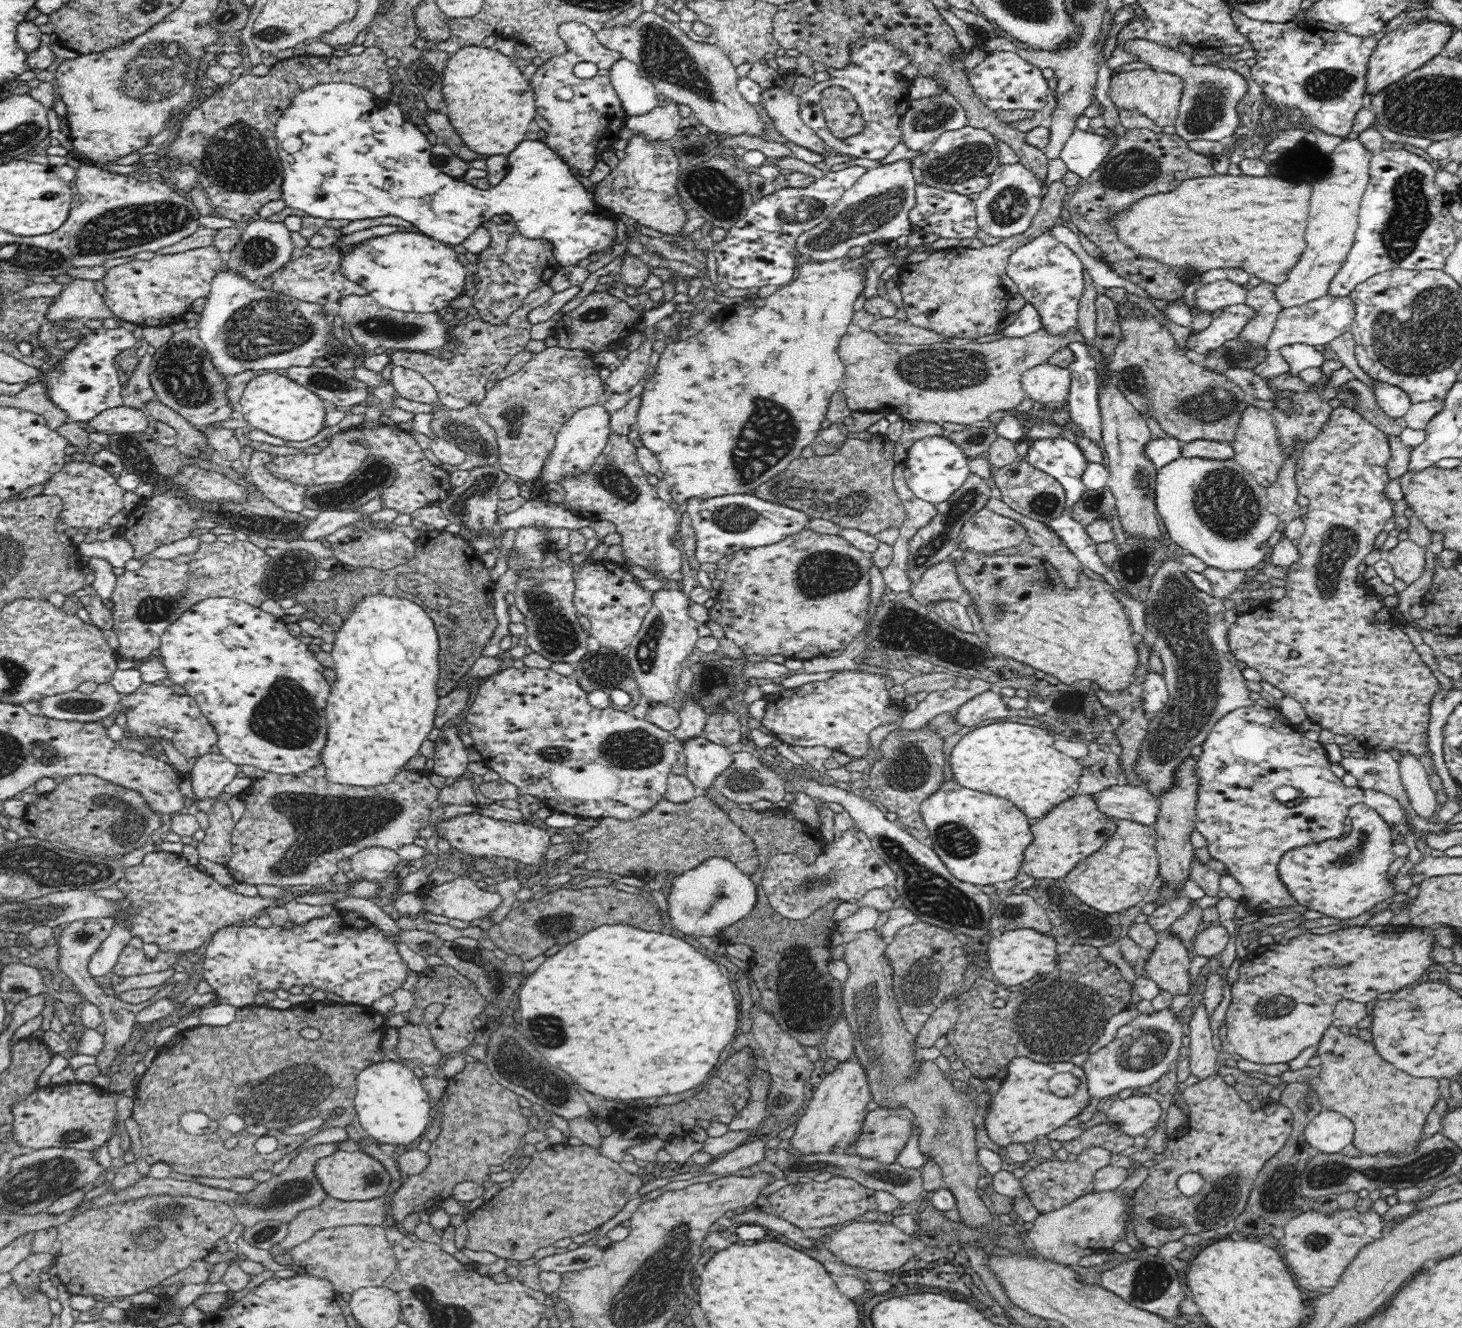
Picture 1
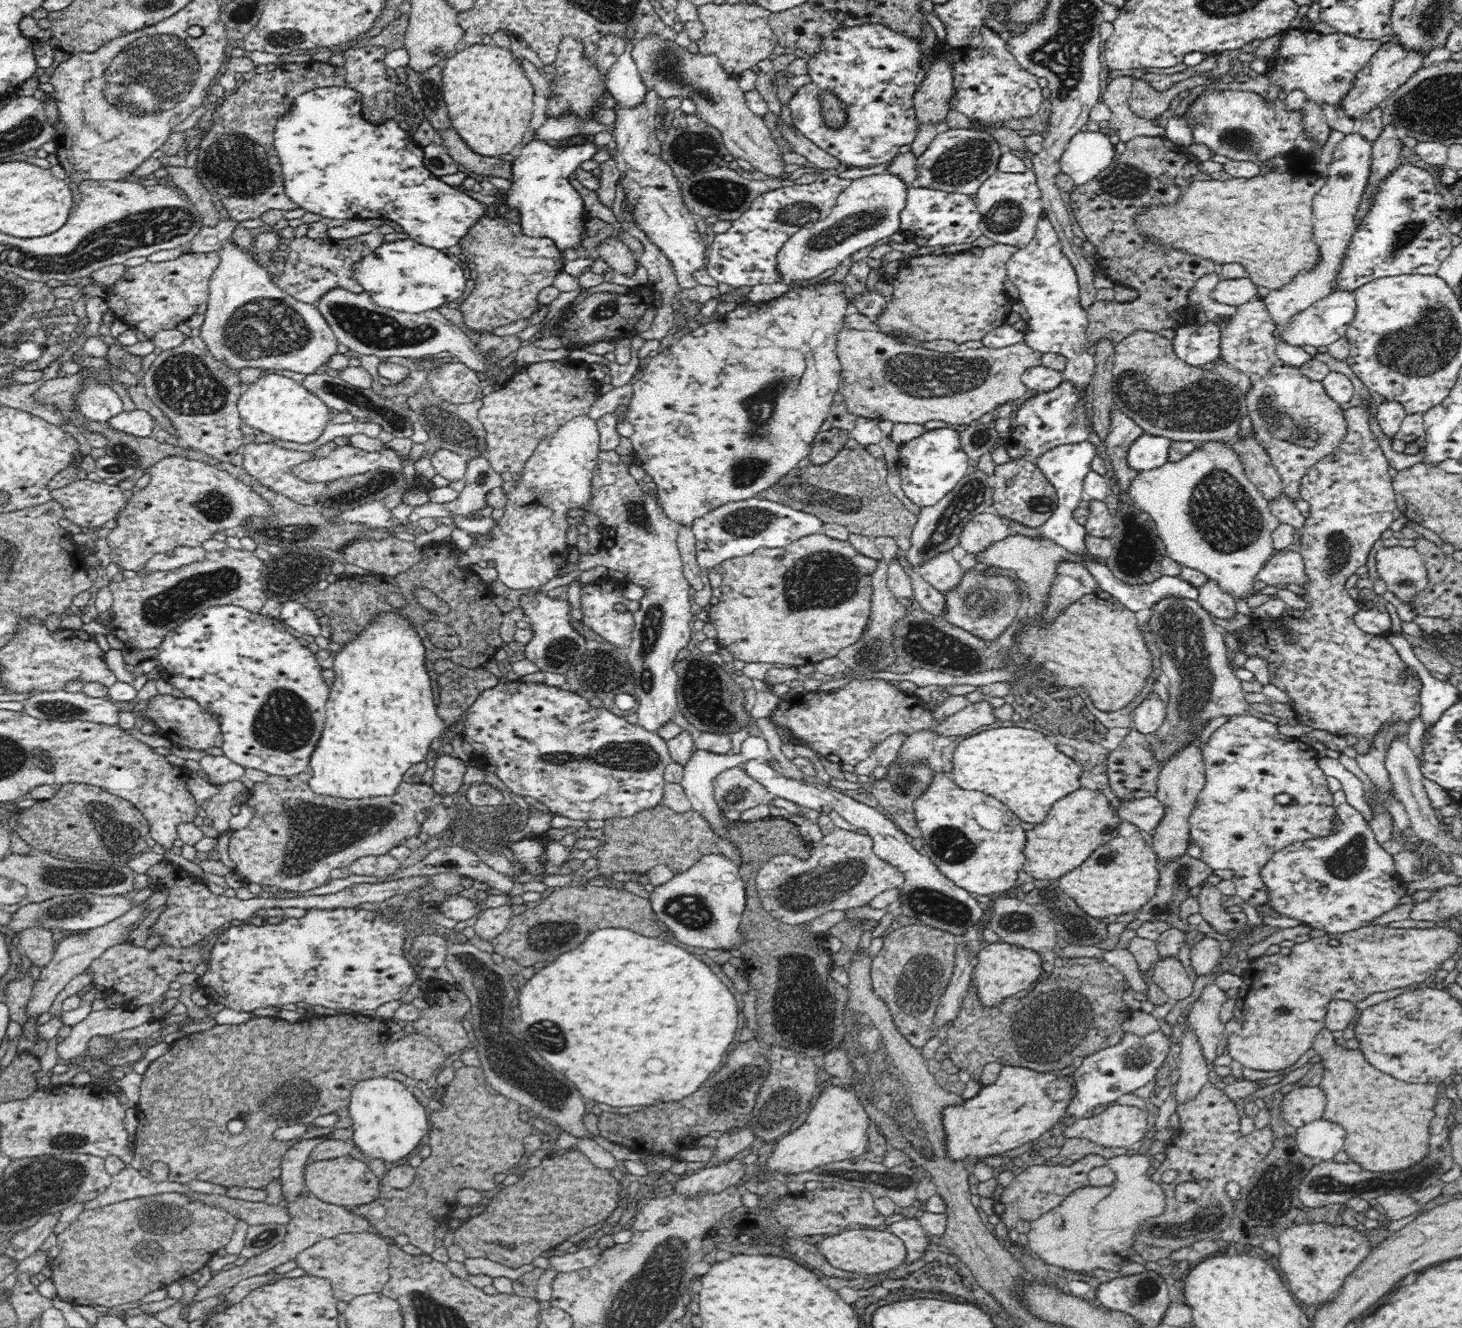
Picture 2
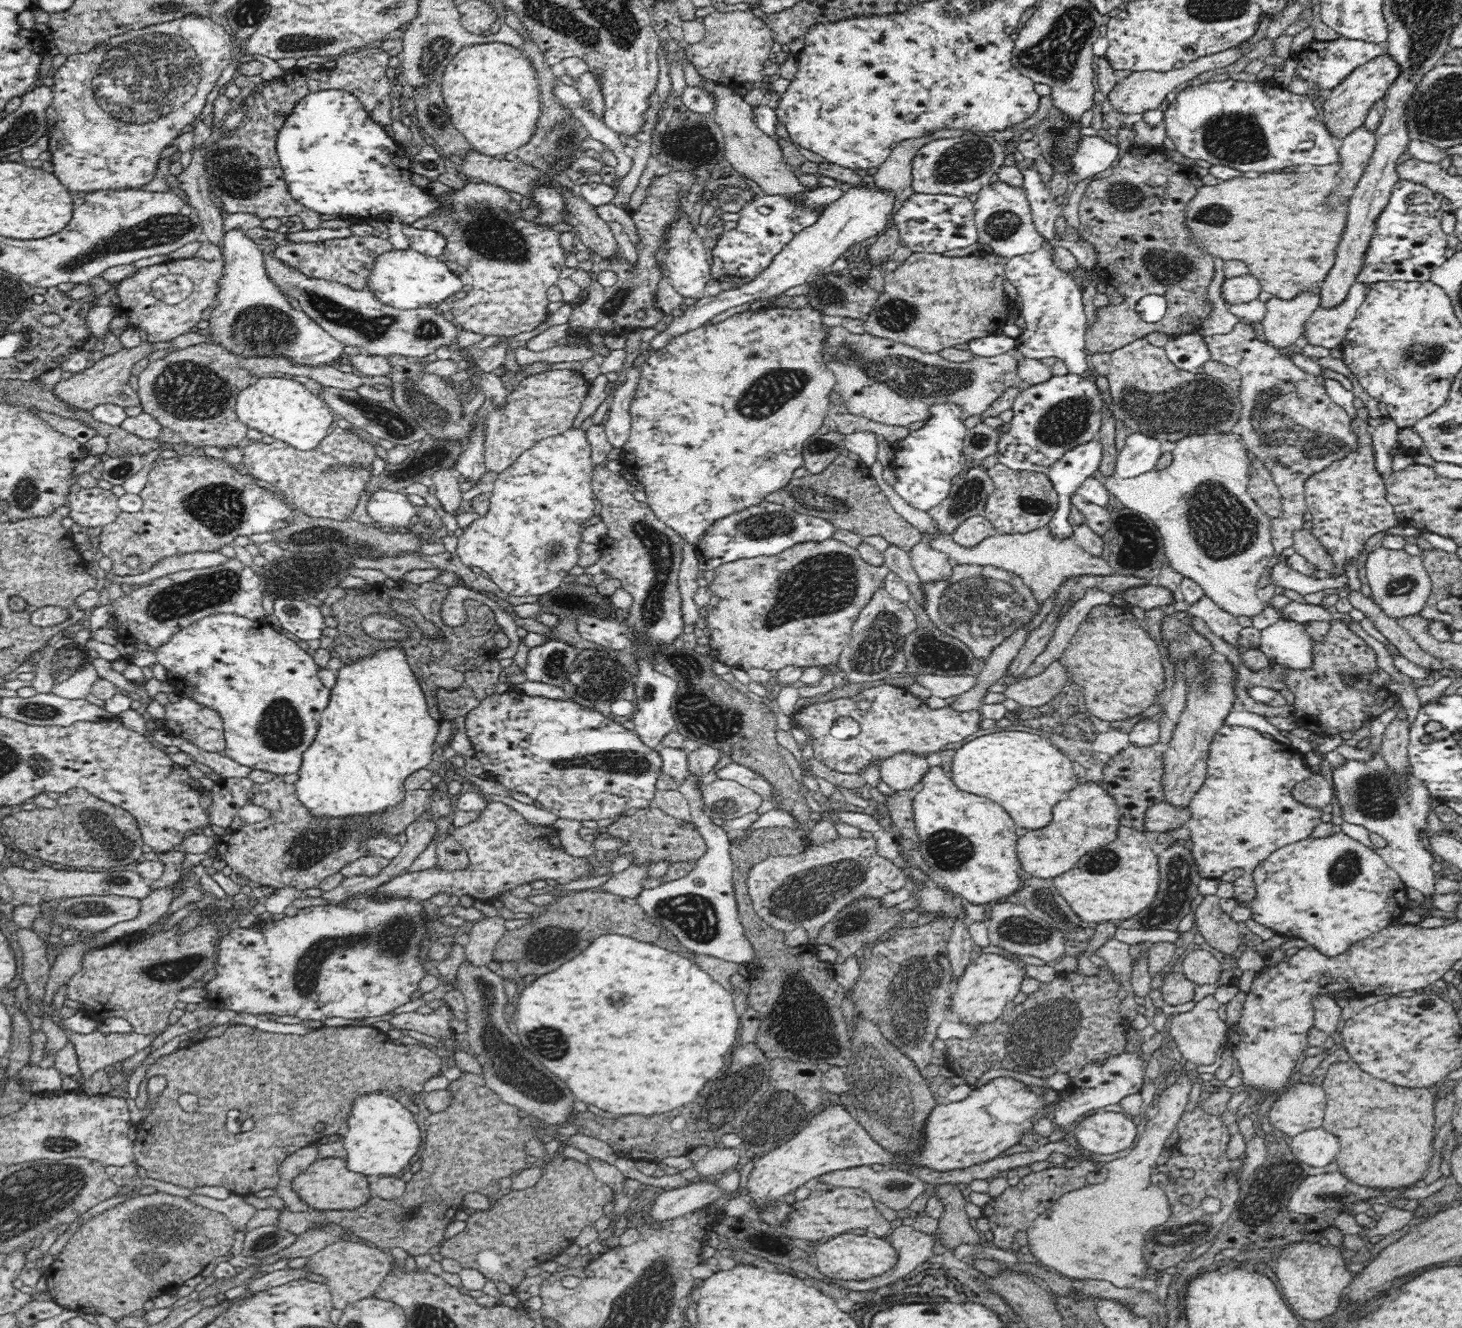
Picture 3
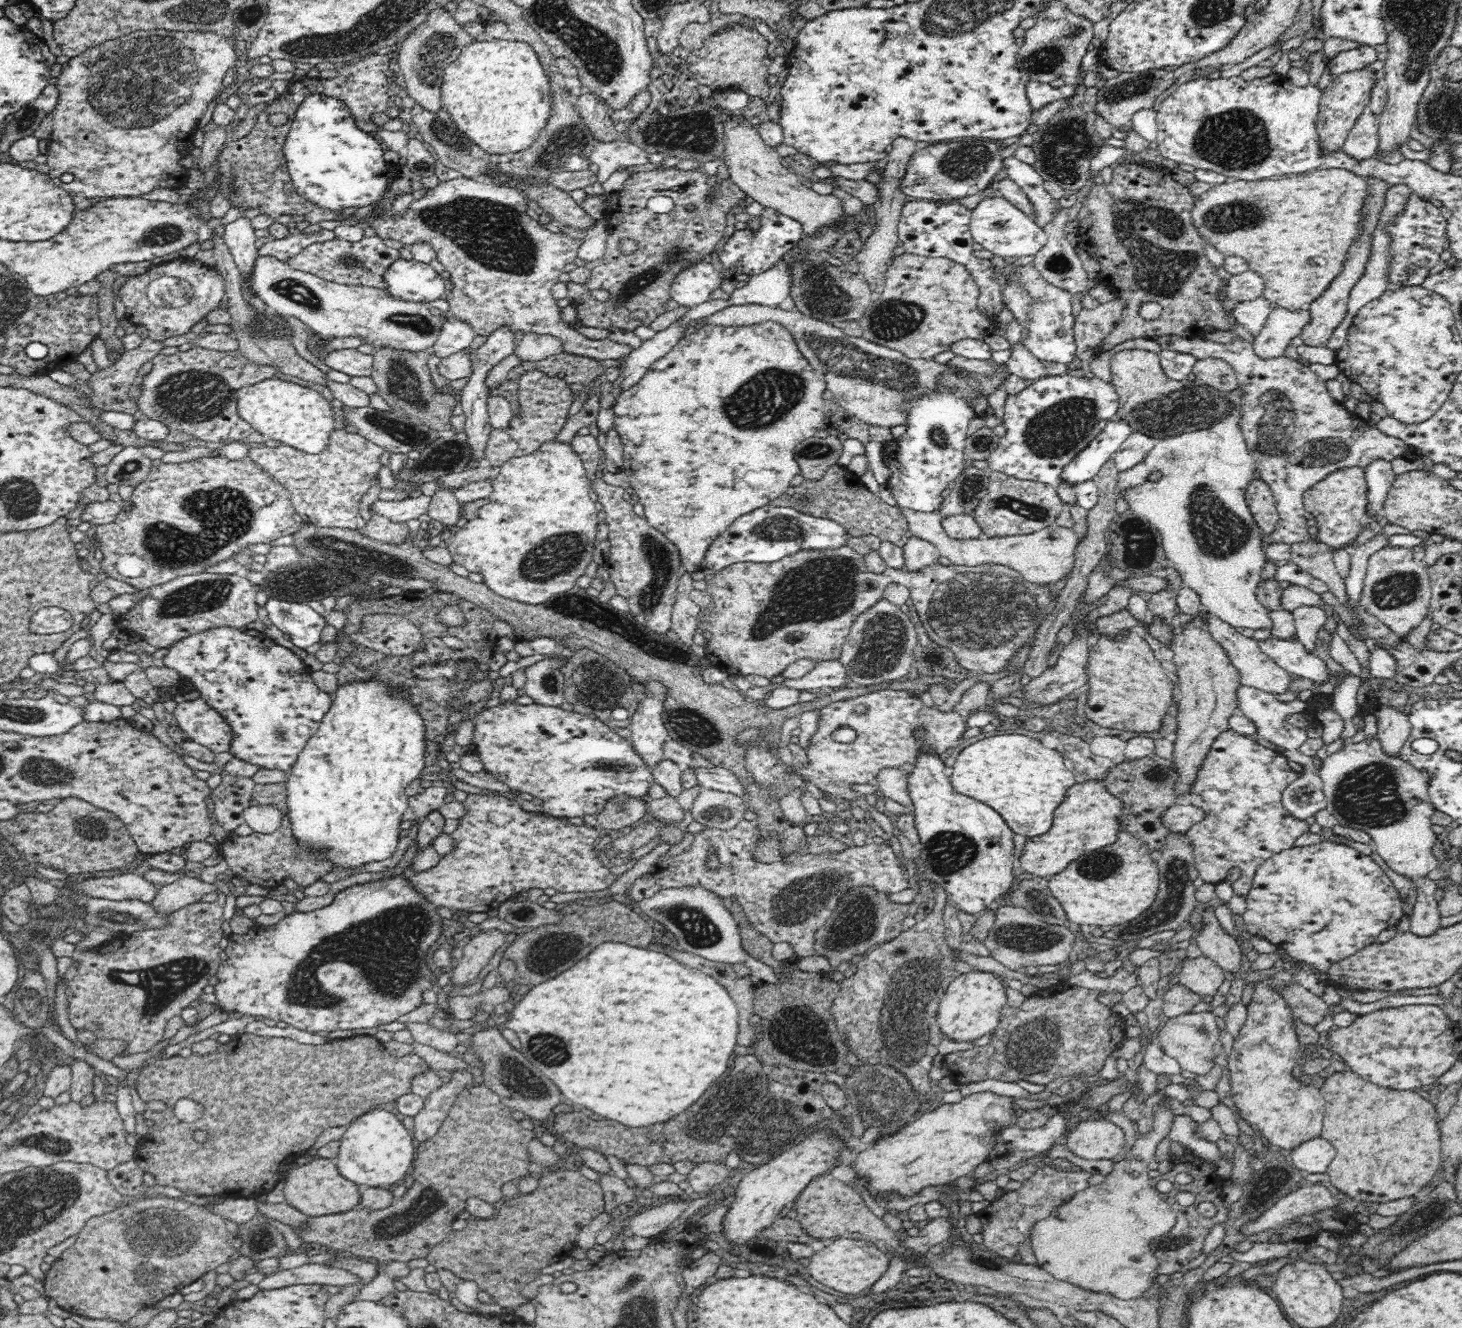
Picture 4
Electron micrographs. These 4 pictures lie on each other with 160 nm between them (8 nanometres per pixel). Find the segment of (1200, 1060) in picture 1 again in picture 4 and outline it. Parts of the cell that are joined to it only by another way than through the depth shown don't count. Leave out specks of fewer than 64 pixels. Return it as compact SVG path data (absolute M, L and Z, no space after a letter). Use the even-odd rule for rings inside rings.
M1162 1104L1155 1108L1154 1130L1141 1137L1128 1149L1123 1161L1114 1163L1113 1171L1097 1185L1076 1192L1070 1200L1060 1206L1048 1218L1037 1222L1031 1228L1029 1241L1037 1258L1037 1265L1054 1278L1076 1285L1090 1293L1114 1295L1122 1300L1141 1297L1154 1283L1158 1276L1158 1260L1152 1253L1152 1240L1170 1232L1174 1228L1177 1216L1174 1208L1164 1200L1164 1196L1150 1184L1148 1164L1154 1160L1156 1146L1169 1136L1174 1116L1165 1110Z

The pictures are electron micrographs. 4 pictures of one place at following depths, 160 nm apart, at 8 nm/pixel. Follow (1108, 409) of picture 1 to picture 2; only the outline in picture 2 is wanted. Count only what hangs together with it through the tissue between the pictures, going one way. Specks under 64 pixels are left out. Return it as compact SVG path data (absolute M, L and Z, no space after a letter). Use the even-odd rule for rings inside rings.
M1114 408L1111 414L1111 425L1109 435L1105 438L1106 453L1108 460L1112 462L1112 470L1114 470L1115 479L1120 482L1121 498L1120 501L1128 502L1127 491L1130 482L1138 476L1138 471L1130 468L1126 461L1126 452L1128 446L1142 436L1142 428L1132 420L1128 415L1122 413L1120 409Z

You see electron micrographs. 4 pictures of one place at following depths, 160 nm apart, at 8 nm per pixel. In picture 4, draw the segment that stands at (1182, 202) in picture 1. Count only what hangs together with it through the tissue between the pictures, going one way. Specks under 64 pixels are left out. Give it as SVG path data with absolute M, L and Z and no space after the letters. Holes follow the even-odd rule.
M1316 169L1310 171L1306 176L1288 176L1282 180L1258 180L1258 182L1245 182L1244 180L1227 180L1220 185L1210 187L1207 192L1202 193L1199 199L1193 203L1191 217L1193 225L1197 228L1201 237L1208 240L1210 244L1226 257L1244 258L1250 265L1250 269L1257 272L1265 282L1263 296L1271 303L1278 304L1279 307L1290 309L1294 312L1298 308L1304 308L1306 304L1314 302L1322 293L1330 286L1330 282L1334 280L1334 276L1338 276L1344 268L1346 262L1346 252L1348 248L1354 244L1354 240L1360 236L1360 222L1362 222L1362 206L1370 196L1370 182L1368 179L1360 178L1355 173L1348 170L1322 170Z

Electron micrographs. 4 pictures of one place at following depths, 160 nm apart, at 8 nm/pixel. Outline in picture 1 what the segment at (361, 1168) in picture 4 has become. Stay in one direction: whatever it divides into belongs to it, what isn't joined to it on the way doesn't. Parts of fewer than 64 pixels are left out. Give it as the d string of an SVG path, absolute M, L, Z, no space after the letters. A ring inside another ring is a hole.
M387 1061L368 1066L356 1078L358 1092L354 1100L357 1118L368 1138L386 1150L395 1146L407 1146L425 1136L430 1108L433 1105L421 1081L413 1074L411 1065Z

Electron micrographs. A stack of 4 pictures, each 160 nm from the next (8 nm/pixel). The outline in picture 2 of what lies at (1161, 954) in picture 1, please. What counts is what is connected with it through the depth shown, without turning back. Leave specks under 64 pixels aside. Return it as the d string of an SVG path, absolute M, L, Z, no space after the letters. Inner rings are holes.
M1177 957L1159 959L1153 965L1152 981L1168 995L1169 999L1178 1001L1192 994L1192 980L1186 968Z

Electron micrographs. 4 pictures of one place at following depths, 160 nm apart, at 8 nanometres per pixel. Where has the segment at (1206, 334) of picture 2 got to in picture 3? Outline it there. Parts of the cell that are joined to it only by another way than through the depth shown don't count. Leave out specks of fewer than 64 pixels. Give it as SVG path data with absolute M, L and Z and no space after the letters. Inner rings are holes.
M1198 331L1171 336L1164 346L1168 360L1177 369L1195 372L1210 360L1210 351Z

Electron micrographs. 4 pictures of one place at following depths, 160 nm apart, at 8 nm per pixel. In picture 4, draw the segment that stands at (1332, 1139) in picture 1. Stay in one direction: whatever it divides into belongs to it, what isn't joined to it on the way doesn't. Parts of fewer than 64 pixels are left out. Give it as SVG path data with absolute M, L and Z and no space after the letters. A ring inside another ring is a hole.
M1320 1136L1294 1147L1291 1150L1290 1159L1293 1166L1303 1175L1324 1174L1334 1154L1336 1154L1334 1146Z

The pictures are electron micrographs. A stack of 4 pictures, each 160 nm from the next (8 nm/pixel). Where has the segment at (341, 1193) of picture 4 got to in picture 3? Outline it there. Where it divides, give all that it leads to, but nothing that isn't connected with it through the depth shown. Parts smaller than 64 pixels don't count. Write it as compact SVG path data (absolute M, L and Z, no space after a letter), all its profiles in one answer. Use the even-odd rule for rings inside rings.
M320 1158L312 1163L303 1173L300 1173L291 1183L292 1190L299 1196L309 1208L316 1211L346 1211L363 1206L368 1202L370 1196L366 1175L354 1173L346 1167L344 1159L341 1158Z

